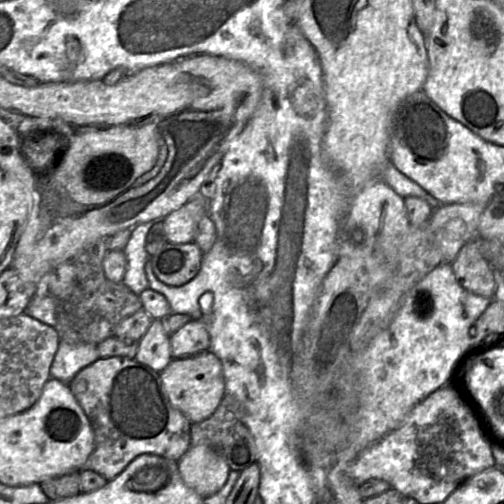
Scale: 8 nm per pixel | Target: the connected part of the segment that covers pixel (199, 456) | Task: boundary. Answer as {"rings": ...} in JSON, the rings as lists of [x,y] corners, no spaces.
{"rings":[[[206,445],[190,446],[178,461],[184,483],[203,499],[219,491],[229,476],[225,459]]]}

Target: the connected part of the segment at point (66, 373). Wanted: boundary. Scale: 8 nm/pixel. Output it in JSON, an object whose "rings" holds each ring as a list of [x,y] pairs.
{"rings":[[[59,340],[50,366],[50,378],[69,385],[79,371],[100,359],[95,345],[69,344]]]}

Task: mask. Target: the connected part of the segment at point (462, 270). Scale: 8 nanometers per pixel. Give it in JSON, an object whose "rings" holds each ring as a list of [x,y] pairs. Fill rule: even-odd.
{"rings":[[[474,240],[461,247],[451,266],[456,280],[463,289],[493,298],[496,287],[494,272]]]}

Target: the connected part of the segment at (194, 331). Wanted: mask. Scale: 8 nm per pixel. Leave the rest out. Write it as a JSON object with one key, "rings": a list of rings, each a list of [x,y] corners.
{"rings":[[[191,320],[169,337],[172,360],[196,356],[209,350],[210,336],[199,322]]]}

